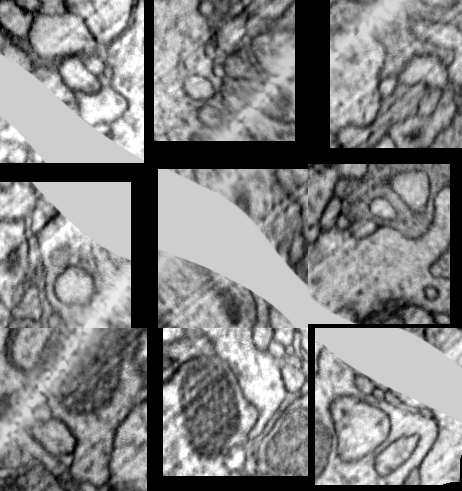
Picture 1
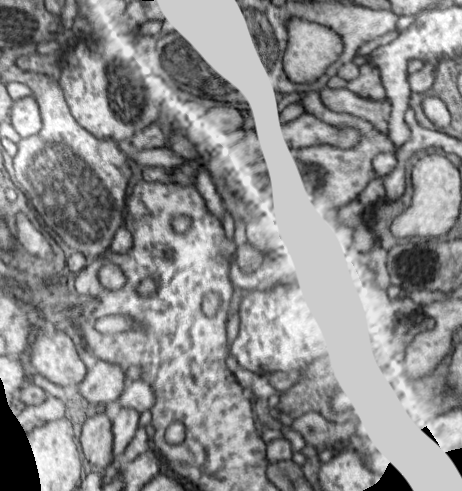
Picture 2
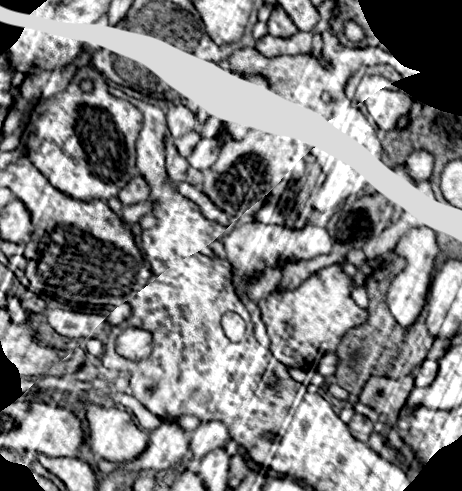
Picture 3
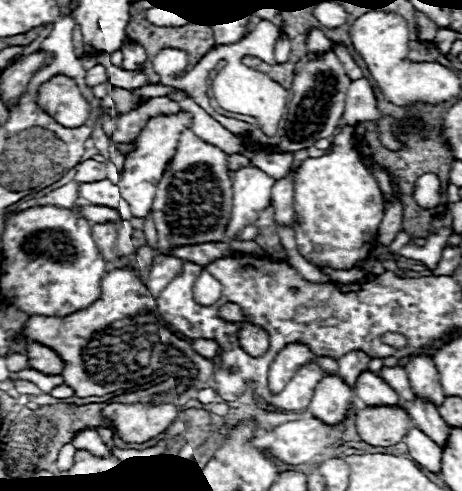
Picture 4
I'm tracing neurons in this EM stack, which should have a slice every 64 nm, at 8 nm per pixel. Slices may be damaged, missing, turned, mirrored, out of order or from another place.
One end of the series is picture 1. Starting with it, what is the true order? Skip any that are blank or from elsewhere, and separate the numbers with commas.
1, 3, 2, 4

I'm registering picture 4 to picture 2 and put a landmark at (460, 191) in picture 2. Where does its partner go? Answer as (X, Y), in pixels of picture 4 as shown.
(256, 68)

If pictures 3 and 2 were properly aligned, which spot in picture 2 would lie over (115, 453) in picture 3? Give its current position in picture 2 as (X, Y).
(45, 367)

